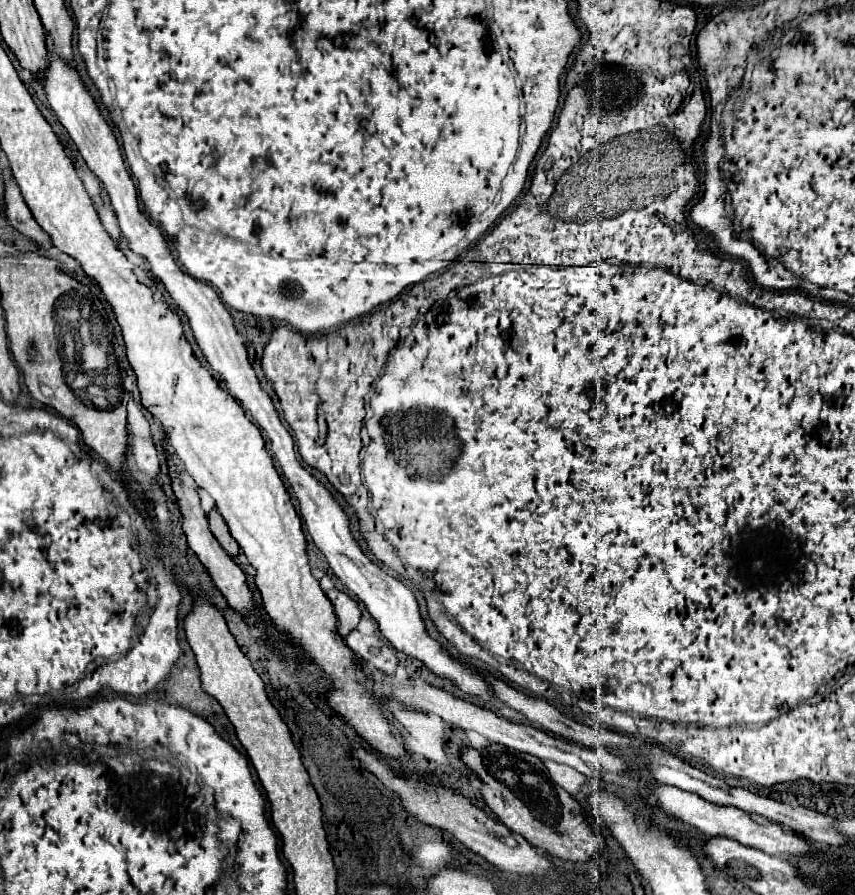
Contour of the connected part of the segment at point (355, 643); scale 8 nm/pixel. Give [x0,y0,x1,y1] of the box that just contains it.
[345,629,397,675]

